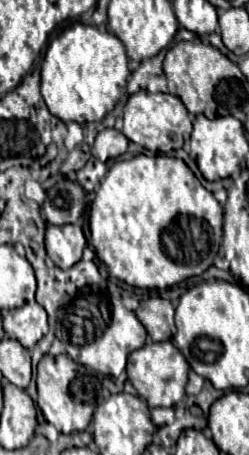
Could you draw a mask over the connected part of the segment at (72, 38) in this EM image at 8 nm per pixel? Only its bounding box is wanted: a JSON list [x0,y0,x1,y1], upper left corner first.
[42,23,130,125]

